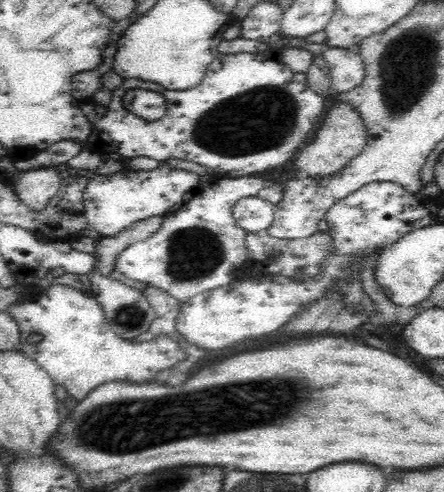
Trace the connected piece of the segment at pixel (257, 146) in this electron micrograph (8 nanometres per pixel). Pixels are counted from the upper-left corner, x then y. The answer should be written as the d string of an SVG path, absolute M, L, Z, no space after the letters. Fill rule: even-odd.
M271 49L265 55L246 52L219 55L208 66L201 83L185 91L165 89L141 79L123 79L122 84L112 91L106 114L92 125L93 143L109 145L109 149L119 153L123 161L141 155L159 162L169 158L187 159L216 174L223 173L227 178L261 175L297 155L311 141L326 112L321 96L308 84L298 83L297 78L297 74L282 63L279 52ZM136 88L159 92L165 97L166 112L160 119L146 123L142 117L125 108L125 93Z

